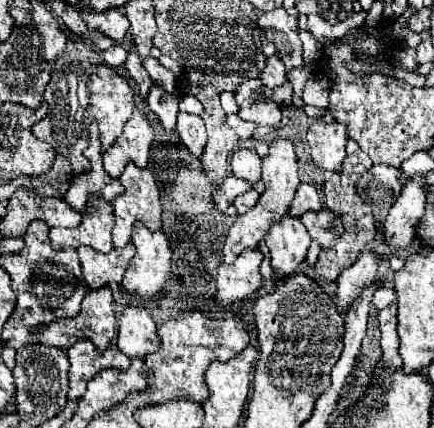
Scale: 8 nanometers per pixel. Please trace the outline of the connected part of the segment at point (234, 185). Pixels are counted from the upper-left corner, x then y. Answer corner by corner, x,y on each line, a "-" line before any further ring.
229,176
229,178
225,178
225,180
215,188
215,192
213,192
213,204
215,204
215,208
217,208
219,212
225,212
239,194
243,194
243,192
247,192
247,190
251,190
251,188
253,188
253,186
247,184
245,180
239,180
239,178
235,178
235,176

